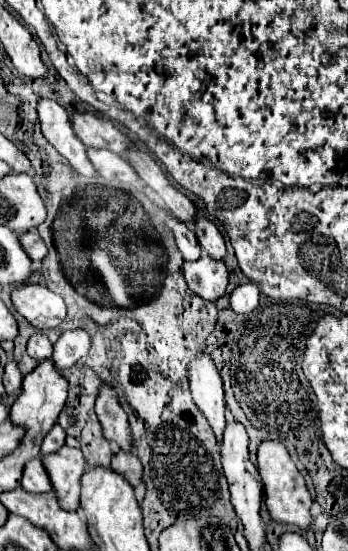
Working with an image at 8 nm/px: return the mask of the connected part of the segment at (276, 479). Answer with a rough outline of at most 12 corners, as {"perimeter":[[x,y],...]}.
{"perimeter":[[257,448],[265,504],[277,522],[305,530],[313,500],[287,448]]}

